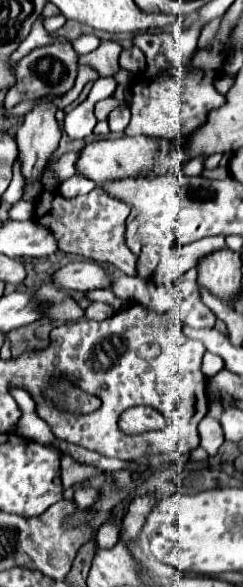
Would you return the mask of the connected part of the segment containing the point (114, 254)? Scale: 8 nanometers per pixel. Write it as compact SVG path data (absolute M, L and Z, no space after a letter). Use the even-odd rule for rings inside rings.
M46 188L36 198L32 220L52 232L60 252L80 254L96 262L110 262L124 274L136 274L134 270L136 256L130 254L130 250L124 244L124 226L126 226L128 214L130 214L130 208L124 202L110 198L102 188L94 188L90 194L76 196L76 198L64 198L56 188ZM94 202L96 202L96 208L100 210L94 210Z

